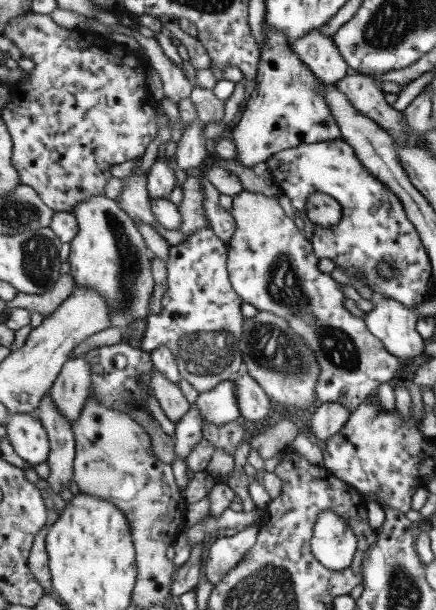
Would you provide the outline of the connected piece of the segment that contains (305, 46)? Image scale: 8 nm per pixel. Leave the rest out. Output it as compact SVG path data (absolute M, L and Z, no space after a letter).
M322 28L292 42L292 48L326 85L336 85L340 78L353 72L338 50L334 36L325 34Z

